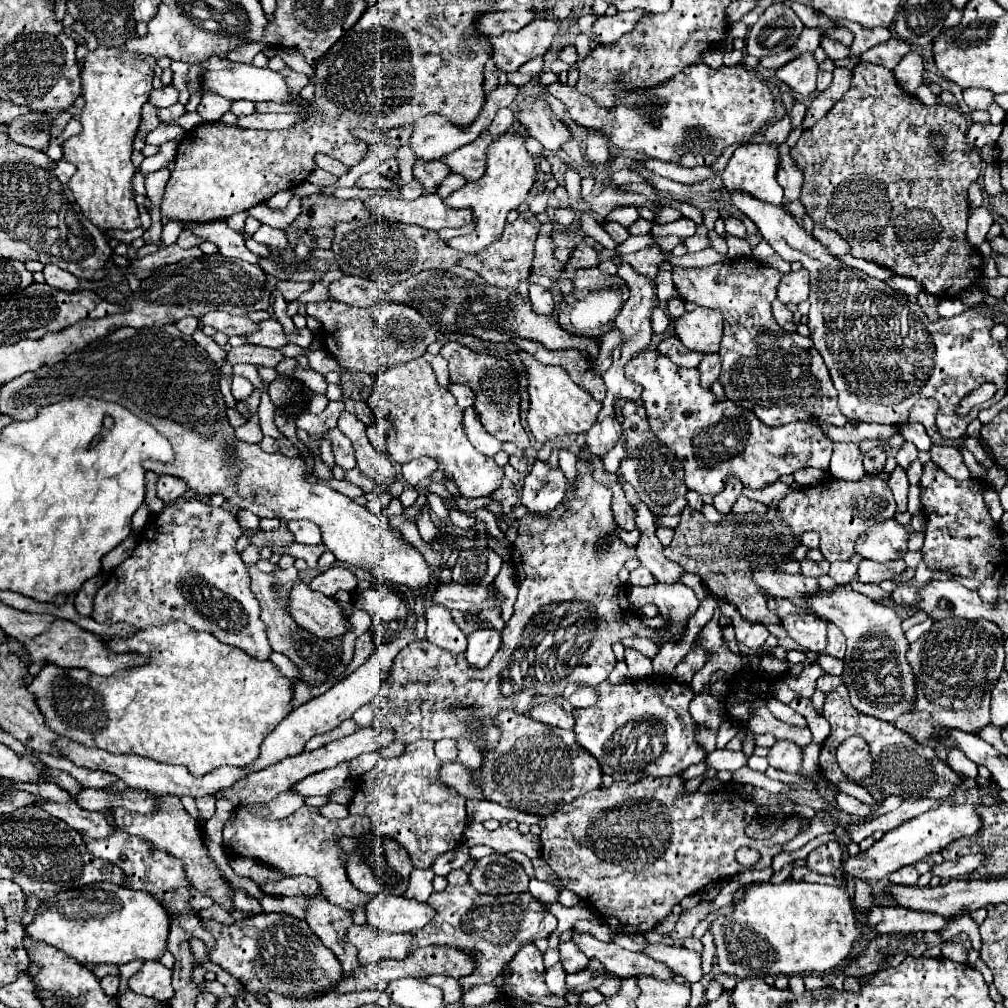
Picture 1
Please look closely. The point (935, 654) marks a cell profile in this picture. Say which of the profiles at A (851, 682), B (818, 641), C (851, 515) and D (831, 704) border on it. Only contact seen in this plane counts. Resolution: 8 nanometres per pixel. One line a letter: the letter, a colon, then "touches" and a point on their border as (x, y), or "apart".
A: touches (914, 684)
B: apart
C: apart
D: touches (909, 734)

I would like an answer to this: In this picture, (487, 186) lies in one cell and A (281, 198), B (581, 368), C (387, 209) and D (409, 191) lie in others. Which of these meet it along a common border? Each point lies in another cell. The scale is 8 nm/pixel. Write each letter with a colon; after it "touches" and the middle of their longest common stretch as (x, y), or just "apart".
A: apart
B: apart
C: touches (459, 208)
D: apart

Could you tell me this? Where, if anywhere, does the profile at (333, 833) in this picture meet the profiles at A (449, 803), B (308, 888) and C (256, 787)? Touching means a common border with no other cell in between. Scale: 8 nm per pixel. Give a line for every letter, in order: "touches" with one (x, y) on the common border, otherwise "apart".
A: touches (364, 815)
B: touches (308, 876)
C: touches (243, 804)

